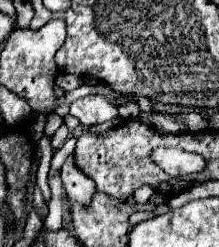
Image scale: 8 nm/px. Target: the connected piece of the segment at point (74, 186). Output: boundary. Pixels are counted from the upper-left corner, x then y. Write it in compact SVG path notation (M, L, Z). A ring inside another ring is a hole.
M69 155L69 159L63 163L61 179L63 179L67 203L83 203L83 205L91 203L95 195L95 183L75 167L73 155Z

